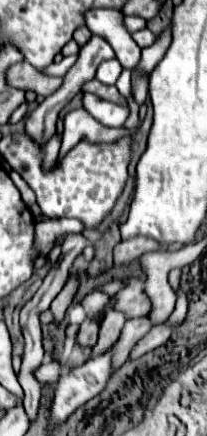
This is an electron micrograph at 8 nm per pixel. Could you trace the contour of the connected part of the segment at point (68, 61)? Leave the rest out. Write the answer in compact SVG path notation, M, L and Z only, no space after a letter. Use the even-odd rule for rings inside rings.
M65 56L61 62L53 62L47 68L43 68L41 72L47 76L65 76L67 70L75 64L75 60L77 60L77 56Z

